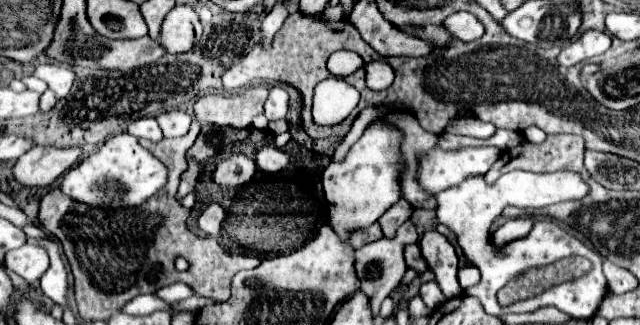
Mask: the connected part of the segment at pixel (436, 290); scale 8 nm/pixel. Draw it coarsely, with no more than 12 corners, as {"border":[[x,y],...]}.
{"border":[[434,281],[420,287],[420,297],[428,309],[446,301]]}

